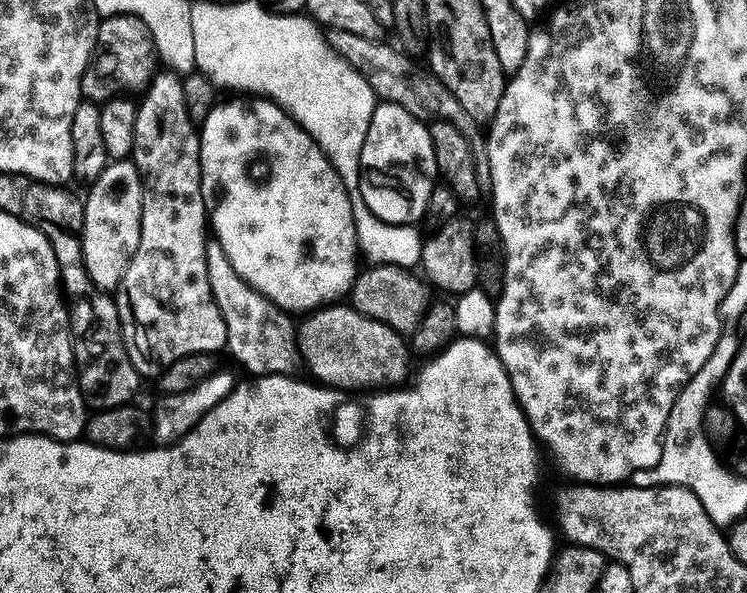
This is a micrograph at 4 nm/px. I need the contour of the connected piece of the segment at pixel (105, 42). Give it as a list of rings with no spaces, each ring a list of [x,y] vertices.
[[[105,16],[96,35],[96,50],[82,74],[80,95],[85,101],[103,104],[105,100],[125,94],[143,93],[158,71],[156,47],[152,31],[136,16]]]

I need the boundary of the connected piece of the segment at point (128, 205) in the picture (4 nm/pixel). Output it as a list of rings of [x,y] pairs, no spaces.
[[[131,159],[127,160],[114,160],[108,163],[106,170],[102,170],[102,174],[98,174],[98,178],[87,189],[88,197],[83,197],[82,203],[84,205],[84,218],[82,221],[82,227],[80,229],[80,249],[84,255],[84,269],[88,275],[89,281],[93,285],[96,284],[100,288],[105,288],[108,294],[115,293],[116,288],[120,284],[122,274],[126,274],[126,266],[130,266],[130,258],[134,258],[134,254],[138,250],[138,238],[140,237],[140,231],[142,230],[142,206],[144,205],[144,184],[140,181],[140,171],[137,170],[135,164]]]

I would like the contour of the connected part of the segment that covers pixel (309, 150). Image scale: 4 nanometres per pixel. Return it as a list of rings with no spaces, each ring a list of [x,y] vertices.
[[[232,98],[217,103],[199,125],[200,173],[205,205],[210,208],[210,232],[220,243],[230,266],[252,289],[289,314],[307,314],[343,301],[358,275],[358,245],[354,210],[342,178],[326,154],[287,112],[263,98]]]

